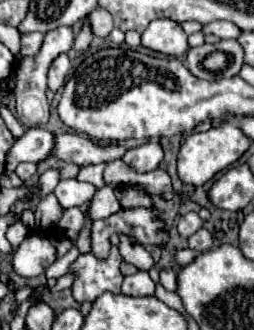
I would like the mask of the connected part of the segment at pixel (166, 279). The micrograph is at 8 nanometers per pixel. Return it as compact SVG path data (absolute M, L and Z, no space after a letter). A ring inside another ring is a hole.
M162 269L159 273L161 285L168 291L175 292L177 289L177 276L172 269Z

